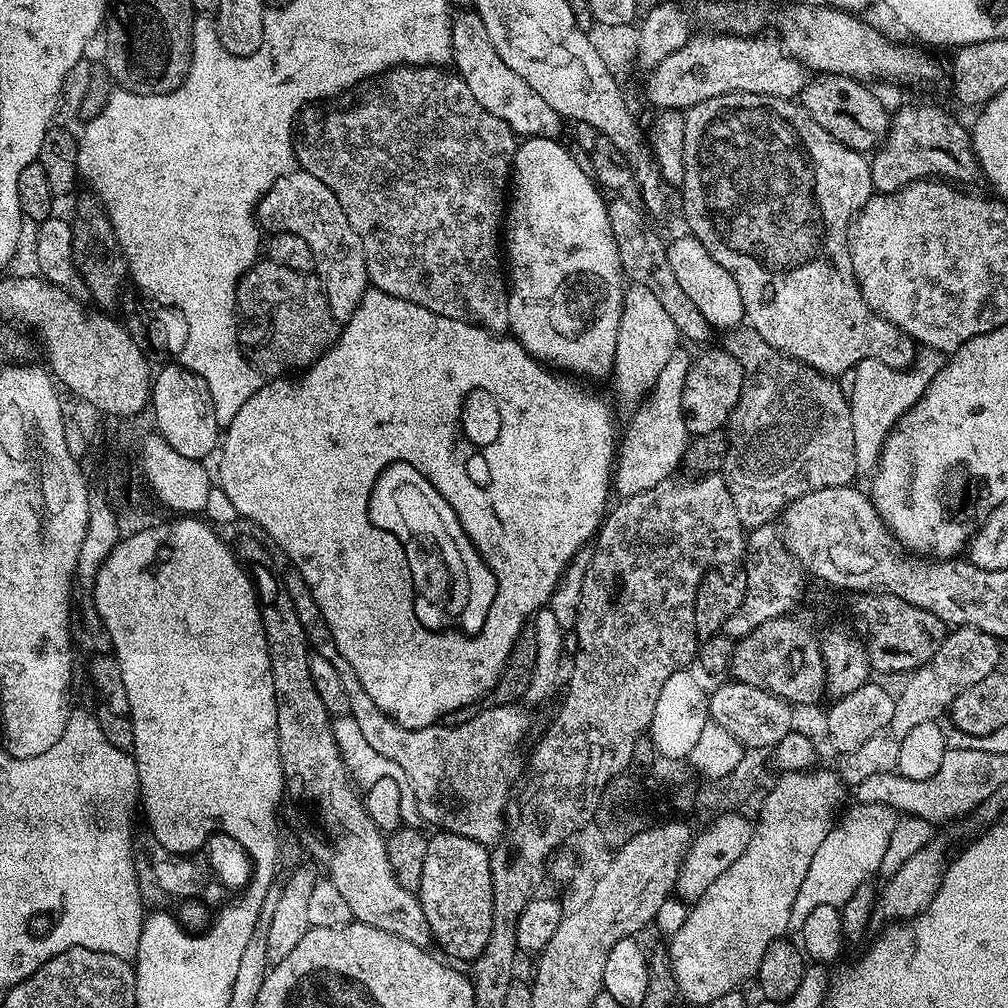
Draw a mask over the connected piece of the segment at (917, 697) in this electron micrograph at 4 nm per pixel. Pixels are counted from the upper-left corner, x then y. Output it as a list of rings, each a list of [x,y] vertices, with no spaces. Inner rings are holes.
[[[956,626],[945,635],[942,646],[938,646],[938,654],[930,658],[921,668],[916,669],[907,677],[908,680],[901,686],[900,692],[895,693],[896,705],[894,718],[868,739],[858,750],[843,753],[844,760],[838,767],[838,775],[845,785],[860,784],[863,780],[872,780],[883,772],[892,772],[898,762],[898,753],[902,742],[914,726],[922,726],[922,722],[939,721],[940,715],[951,709],[954,698],[962,694],[974,682],[982,682],[990,673],[997,671],[1000,664],[1001,641],[995,636],[986,634],[980,628],[966,628]]]

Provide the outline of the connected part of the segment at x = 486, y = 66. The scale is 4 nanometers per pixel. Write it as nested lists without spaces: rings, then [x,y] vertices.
[[[475,10],[460,13],[457,11],[452,17],[452,61],[455,71],[466,82],[466,86],[470,86],[470,94],[474,94],[474,98],[478,98],[480,105],[490,110],[490,114],[502,118],[517,137],[556,138],[561,135],[559,132],[562,117],[541,96],[534,94],[534,90],[530,90],[530,86],[526,86],[526,82],[522,82],[522,78],[518,78],[518,74],[514,74],[514,70],[510,70],[510,66],[502,62],[502,58],[498,58],[498,50],[494,50],[494,42],[490,42],[490,34],[486,34],[486,26],[482,26],[482,18]]]

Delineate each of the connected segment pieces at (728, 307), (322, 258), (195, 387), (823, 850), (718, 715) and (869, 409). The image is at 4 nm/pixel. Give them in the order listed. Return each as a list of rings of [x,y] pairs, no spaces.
[[[683,234],[673,244],[667,245],[668,261],[670,270],[674,270],[674,278],[678,278],[678,286],[686,290],[690,302],[702,310],[702,318],[713,328],[724,328],[731,330],[745,319],[744,307],[742,306],[742,290],[738,290],[738,282],[730,274],[730,270],[722,270],[714,258],[698,242],[698,238],[691,234]]]
[[[290,170],[270,186],[270,190],[260,200],[256,208],[257,221],[265,233],[289,232],[298,234],[310,242],[314,250],[314,272],[319,276],[326,298],[330,302],[330,312],[337,322],[346,322],[358,310],[364,293],[368,291],[368,271],[364,257],[364,239],[350,226],[350,218],[342,210],[338,198],[326,186],[318,182],[314,174]]]
[[[179,362],[165,363],[163,368],[153,377],[152,391],[150,393],[150,412],[154,414],[155,429],[160,436],[166,438],[170,446],[191,460],[203,461],[205,457],[217,451],[222,438],[222,426],[218,422],[214,411],[213,396],[210,394],[209,386],[204,379],[192,371],[182,367]]]
[[[856,804],[850,808],[833,823],[810,861],[810,871],[802,881],[798,898],[794,898],[794,906],[790,910],[789,929],[803,929],[806,918],[816,906],[843,905],[858,886],[871,881],[879,873],[891,831],[898,819],[897,809],[888,804]]]
[[[727,683],[721,688],[711,689],[708,697],[708,714],[711,723],[720,724],[726,730],[730,730],[730,734],[734,734],[734,738],[738,738],[745,749],[771,749],[780,739],[785,738],[788,732],[793,731],[794,708],[788,701],[766,690],[758,690],[758,686]]]
[[[921,347],[914,361],[916,376],[912,370],[886,366],[886,362],[879,358],[863,360],[856,365],[850,376],[850,414],[854,422],[854,458],[859,473],[868,474],[875,469],[886,438],[892,433],[897,422],[918,402],[918,398],[922,398],[926,386],[930,386],[934,374],[938,374],[945,359],[945,353]]]

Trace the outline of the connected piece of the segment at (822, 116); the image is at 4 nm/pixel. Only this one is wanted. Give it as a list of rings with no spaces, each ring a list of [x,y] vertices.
[[[816,74],[805,83],[800,91],[798,103],[806,109],[838,142],[853,148],[855,152],[871,153],[883,144],[888,136],[890,112],[884,109],[884,104],[871,92],[867,83],[851,76],[833,76],[831,74]]]

